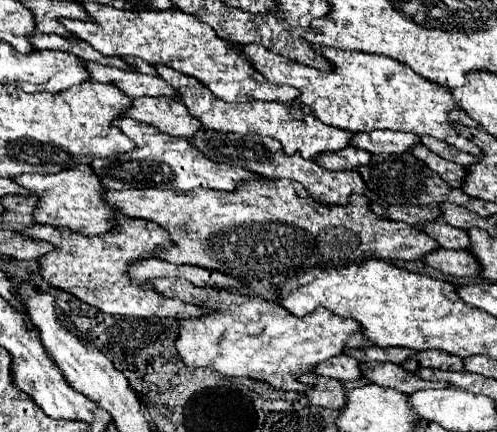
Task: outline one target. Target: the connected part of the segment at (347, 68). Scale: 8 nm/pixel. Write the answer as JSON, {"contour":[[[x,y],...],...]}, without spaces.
{"contour":[[[247,44],[235,48],[239,50],[241,56],[251,60],[253,68],[261,72],[261,76],[265,76],[269,82],[289,84],[301,92],[299,100],[291,102],[289,106],[291,114],[297,120],[303,120],[303,106],[307,106],[317,120],[335,128],[343,128],[349,132],[399,130],[399,132],[413,132],[413,134],[429,134],[461,152],[479,156],[479,148],[471,140],[459,136],[451,126],[451,118],[447,112],[451,108],[457,108],[457,104],[453,102],[449,88],[427,82],[425,78],[417,76],[415,72],[411,72],[411,68],[403,66],[397,60],[379,54],[365,54],[355,50],[345,52],[339,48],[315,46],[315,50],[323,54],[323,58],[329,60],[333,66],[331,72],[321,72],[291,62],[283,56],[277,56],[275,52],[259,44]]]}

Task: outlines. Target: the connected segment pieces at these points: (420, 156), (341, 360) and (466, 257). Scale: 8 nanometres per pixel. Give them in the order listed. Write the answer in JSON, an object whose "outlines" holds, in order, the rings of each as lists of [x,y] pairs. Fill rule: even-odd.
{"outlines":[[[[415,144],[415,148],[409,150],[417,160],[423,160],[433,172],[437,172],[449,186],[453,188],[459,188],[465,180],[465,174],[467,170],[455,162],[449,162],[449,160],[443,160],[441,156],[433,154],[431,150],[427,150],[423,144]]],[[[333,356],[331,360],[325,360],[323,364],[319,364],[319,368],[311,368],[313,374],[317,376],[327,376],[327,378],[335,378],[341,382],[353,382],[361,378],[359,372],[359,362],[353,360],[351,356]]],[[[437,248],[435,252],[429,252],[423,258],[423,262],[429,264],[431,268],[443,272],[443,274],[471,276],[471,278],[479,276],[479,264],[467,250],[443,250],[443,248]]]]}

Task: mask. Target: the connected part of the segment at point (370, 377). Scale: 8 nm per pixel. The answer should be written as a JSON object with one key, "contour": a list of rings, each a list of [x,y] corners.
{"contour":[[[361,364],[361,372],[363,378],[371,384],[379,384],[385,388],[393,388],[399,392],[417,392],[417,390],[425,390],[425,388],[439,388],[437,382],[427,382],[417,378],[415,374],[403,370],[399,364]]]}

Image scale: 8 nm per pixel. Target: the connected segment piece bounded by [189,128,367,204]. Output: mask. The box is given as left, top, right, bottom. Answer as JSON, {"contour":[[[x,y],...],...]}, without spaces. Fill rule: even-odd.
{"contour":[[[203,128],[203,130],[197,130],[197,134],[193,134],[193,138],[189,138],[189,142],[195,148],[199,148],[203,152],[203,156],[207,156],[209,160],[229,164],[229,166],[241,166],[241,168],[255,172],[259,176],[265,176],[265,178],[295,180],[295,182],[303,184],[307,188],[309,196],[321,204],[347,204],[351,194],[355,194],[355,192],[365,194],[365,190],[367,190],[367,186],[357,170],[331,172],[331,170],[321,168],[313,160],[303,160],[299,154],[287,156],[281,150],[281,144],[267,136],[255,136],[255,134],[239,136],[239,134],[225,134],[225,132],[215,132],[215,130]]]}

